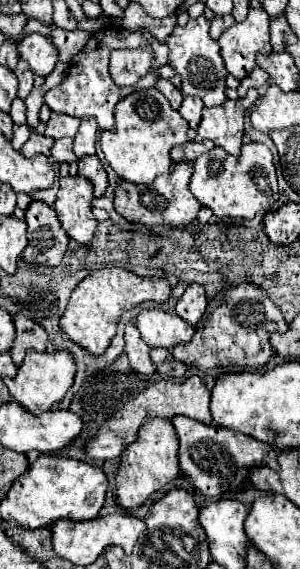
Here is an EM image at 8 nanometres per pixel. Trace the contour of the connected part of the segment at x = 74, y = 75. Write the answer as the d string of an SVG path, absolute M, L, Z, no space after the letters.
M107 27L101 33L95 33L85 49L81 53L77 53L71 63L69 63L69 75L65 75L65 79L61 81L61 85L53 87L51 91L47 91L43 95L45 105L53 111L53 113L65 113L65 115L73 115L73 117L93 117L99 123L101 131L113 131L115 129L115 119L113 119L113 109L115 105L127 95L131 93L131 87L117 87L109 75L109 55L113 49L145 49L151 47L153 51L153 73L147 73L135 87L137 89L147 89L153 87L157 83L157 73L155 69L167 63L167 45L151 39L151 35L147 35L147 31L127 31L121 27Z

